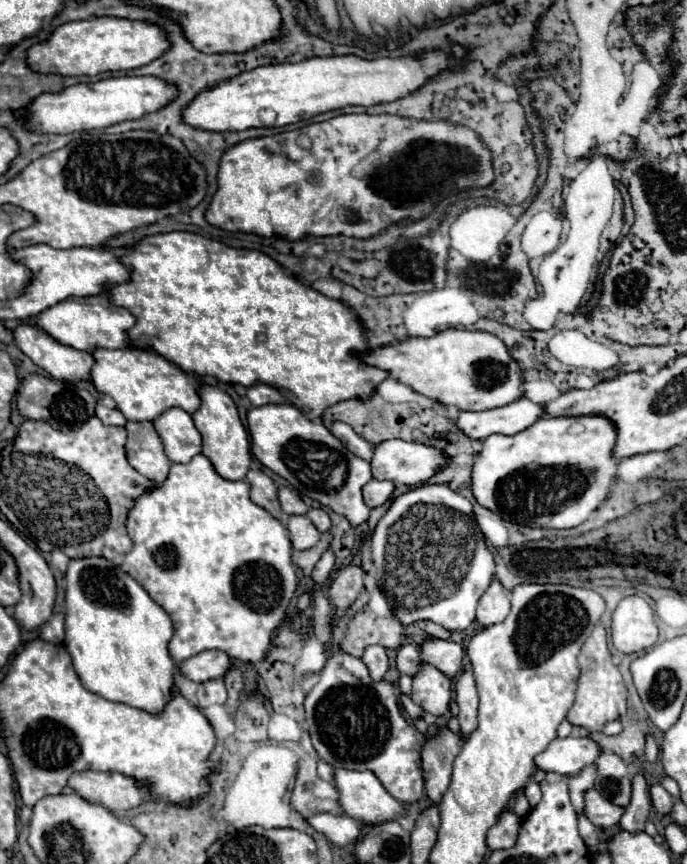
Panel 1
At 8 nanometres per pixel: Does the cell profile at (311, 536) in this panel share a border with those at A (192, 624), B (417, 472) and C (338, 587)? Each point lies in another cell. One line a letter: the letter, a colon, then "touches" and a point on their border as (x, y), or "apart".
A: touches (288, 535)
B: apart
C: apart

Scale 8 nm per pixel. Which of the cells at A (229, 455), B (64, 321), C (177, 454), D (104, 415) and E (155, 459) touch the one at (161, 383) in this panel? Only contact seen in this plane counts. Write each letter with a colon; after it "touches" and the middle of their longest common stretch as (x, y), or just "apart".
A: touches (200, 400)
B: touches (110, 348)
C: touches (173, 407)
D: touches (121, 412)
E: touches (140, 420)

